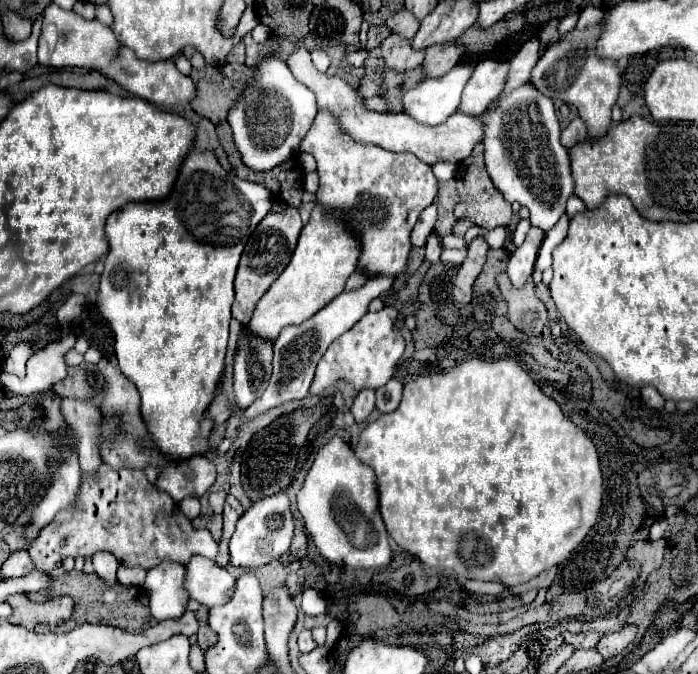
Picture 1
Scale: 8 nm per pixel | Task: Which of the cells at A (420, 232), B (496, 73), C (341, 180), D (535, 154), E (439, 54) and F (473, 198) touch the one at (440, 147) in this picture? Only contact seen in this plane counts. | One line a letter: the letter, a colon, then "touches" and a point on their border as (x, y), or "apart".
A: apart
B: touches (467, 115)
C: touches (372, 143)
D: touches (484, 127)
E: apart
F: touches (471, 153)

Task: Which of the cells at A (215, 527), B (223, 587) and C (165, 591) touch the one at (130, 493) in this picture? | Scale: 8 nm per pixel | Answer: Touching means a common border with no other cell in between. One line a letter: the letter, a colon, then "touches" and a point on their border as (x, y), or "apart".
A: touches (211, 535)
B: touches (201, 555)
C: touches (166, 559)

